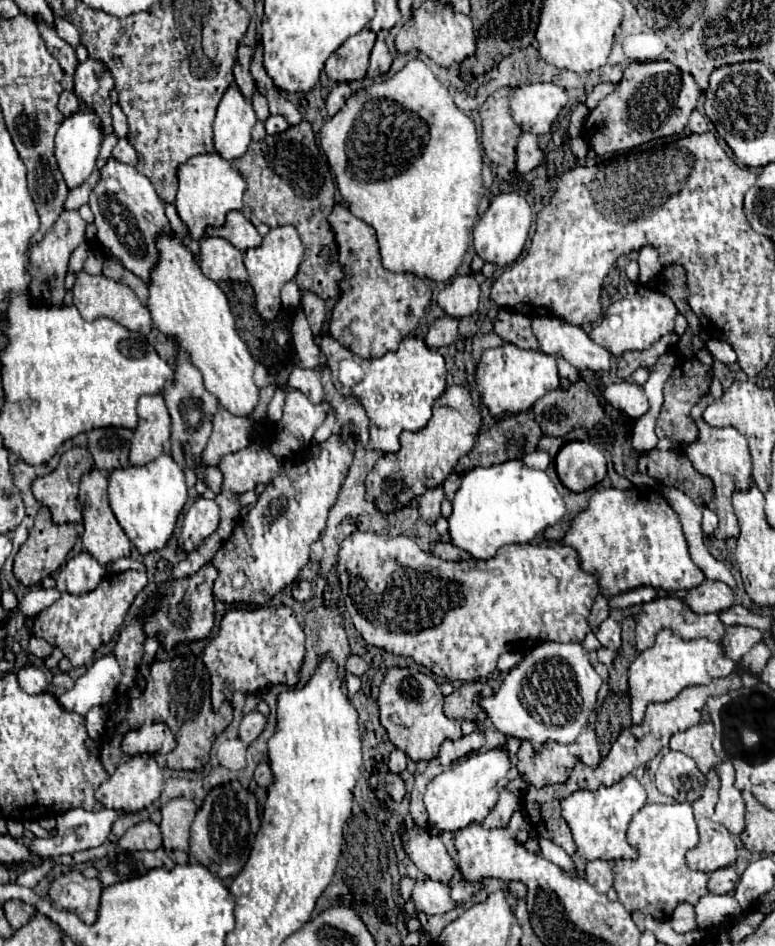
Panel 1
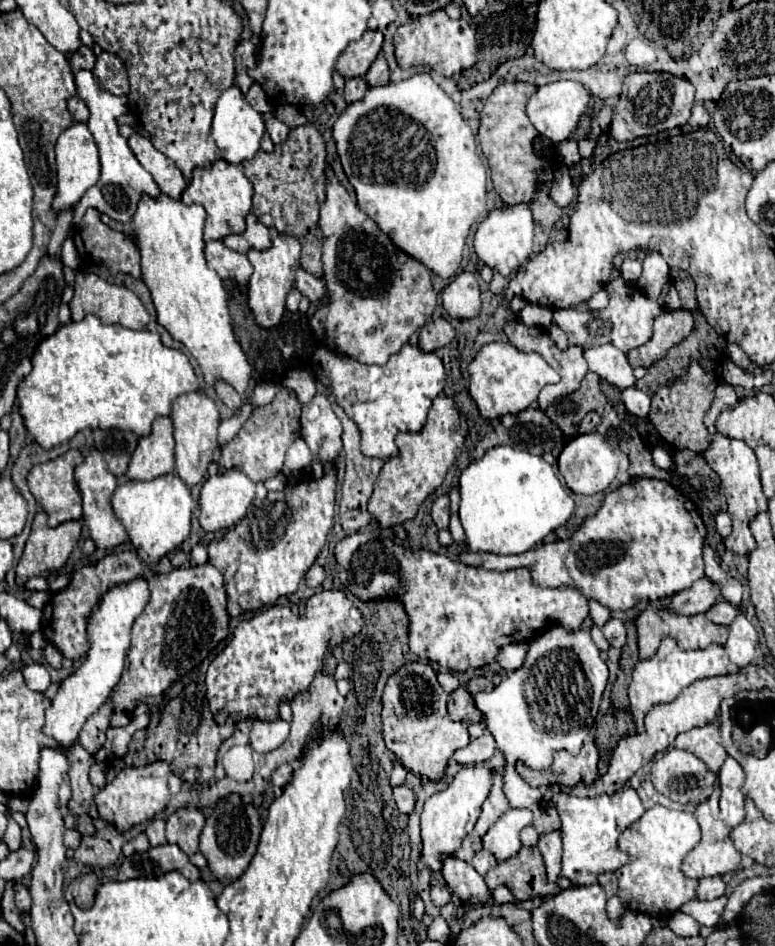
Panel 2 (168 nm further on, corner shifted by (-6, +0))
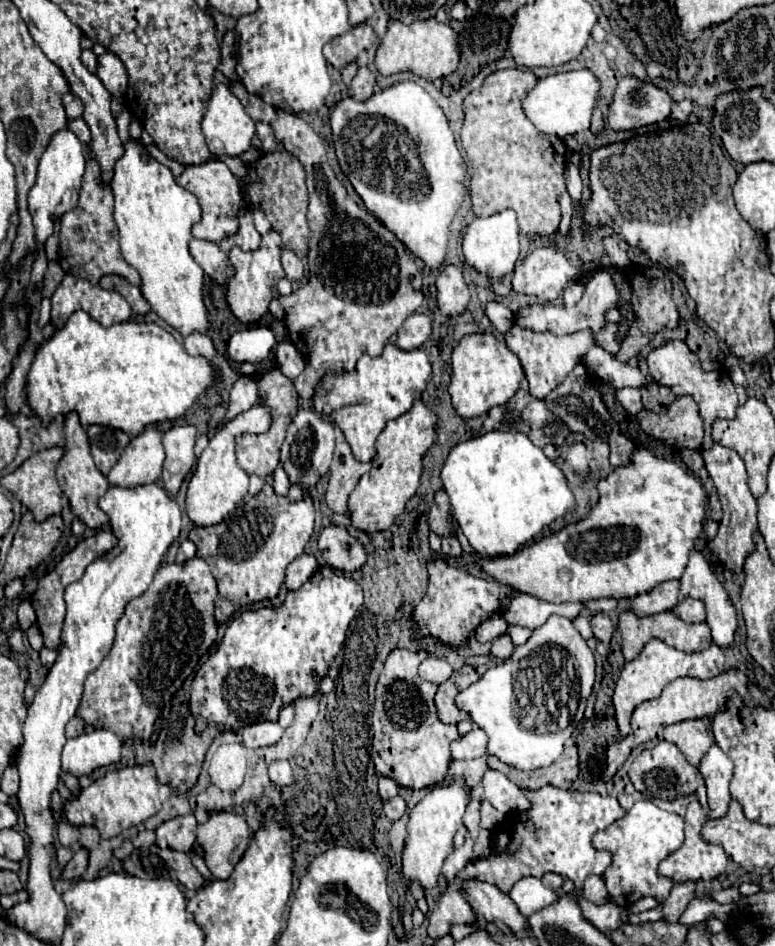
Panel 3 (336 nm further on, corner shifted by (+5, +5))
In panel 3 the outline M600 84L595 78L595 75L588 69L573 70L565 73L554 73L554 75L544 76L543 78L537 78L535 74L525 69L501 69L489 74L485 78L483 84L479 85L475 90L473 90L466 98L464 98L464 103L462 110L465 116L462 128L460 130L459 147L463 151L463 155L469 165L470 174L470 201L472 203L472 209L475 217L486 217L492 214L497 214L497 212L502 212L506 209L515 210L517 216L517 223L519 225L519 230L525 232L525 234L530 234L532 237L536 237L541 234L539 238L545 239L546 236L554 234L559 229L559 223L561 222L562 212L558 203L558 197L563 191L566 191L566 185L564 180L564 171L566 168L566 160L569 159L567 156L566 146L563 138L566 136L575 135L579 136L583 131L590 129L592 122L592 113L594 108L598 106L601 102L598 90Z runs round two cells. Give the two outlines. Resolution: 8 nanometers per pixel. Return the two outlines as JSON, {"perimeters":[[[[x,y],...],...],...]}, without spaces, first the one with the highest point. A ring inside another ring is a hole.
{"perimeters":[[[[501,69],[489,74],[483,84],[479,85],[466,98],[462,110],[465,116],[460,130],[459,147],[469,165],[470,201],[475,217],[486,217],[506,209],[515,210],[519,230],[545,239],[559,229],[562,212],[558,197],[566,191],[564,171],[567,156],[566,146],[562,138],[543,134],[528,120],[523,113],[522,103],[527,93],[537,84],[537,77],[525,69]]],[[[588,69],[554,73],[537,79],[537,84],[523,99],[523,113],[537,127],[539,132],[559,138],[575,135],[590,129],[594,108],[601,102],[598,90],[600,84]]]]}

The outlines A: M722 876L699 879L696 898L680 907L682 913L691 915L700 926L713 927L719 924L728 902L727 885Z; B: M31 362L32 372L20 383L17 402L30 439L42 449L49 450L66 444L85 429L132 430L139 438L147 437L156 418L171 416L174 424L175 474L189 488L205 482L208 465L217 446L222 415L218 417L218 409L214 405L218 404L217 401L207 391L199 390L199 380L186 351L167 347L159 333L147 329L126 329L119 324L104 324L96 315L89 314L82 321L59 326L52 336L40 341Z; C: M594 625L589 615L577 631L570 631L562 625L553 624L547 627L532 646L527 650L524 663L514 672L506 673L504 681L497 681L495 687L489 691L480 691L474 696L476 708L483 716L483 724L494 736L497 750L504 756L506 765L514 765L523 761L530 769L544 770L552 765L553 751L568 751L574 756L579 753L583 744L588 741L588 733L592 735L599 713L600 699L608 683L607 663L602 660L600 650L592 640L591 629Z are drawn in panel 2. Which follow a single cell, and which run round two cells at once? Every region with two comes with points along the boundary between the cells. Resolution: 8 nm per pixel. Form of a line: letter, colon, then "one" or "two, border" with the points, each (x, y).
A: two, border (725, 894), (710, 900), (694, 898)
B: two, border (198, 390), (177, 397), (172, 403), (171, 415)
C: one

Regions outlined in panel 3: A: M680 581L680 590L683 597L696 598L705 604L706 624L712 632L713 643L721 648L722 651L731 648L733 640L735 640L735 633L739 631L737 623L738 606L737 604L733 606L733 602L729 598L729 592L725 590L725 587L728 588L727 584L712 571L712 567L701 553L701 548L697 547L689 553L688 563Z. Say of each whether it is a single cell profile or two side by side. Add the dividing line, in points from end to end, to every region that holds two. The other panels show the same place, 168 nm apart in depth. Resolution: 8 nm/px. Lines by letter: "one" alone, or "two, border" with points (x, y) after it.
A: one

